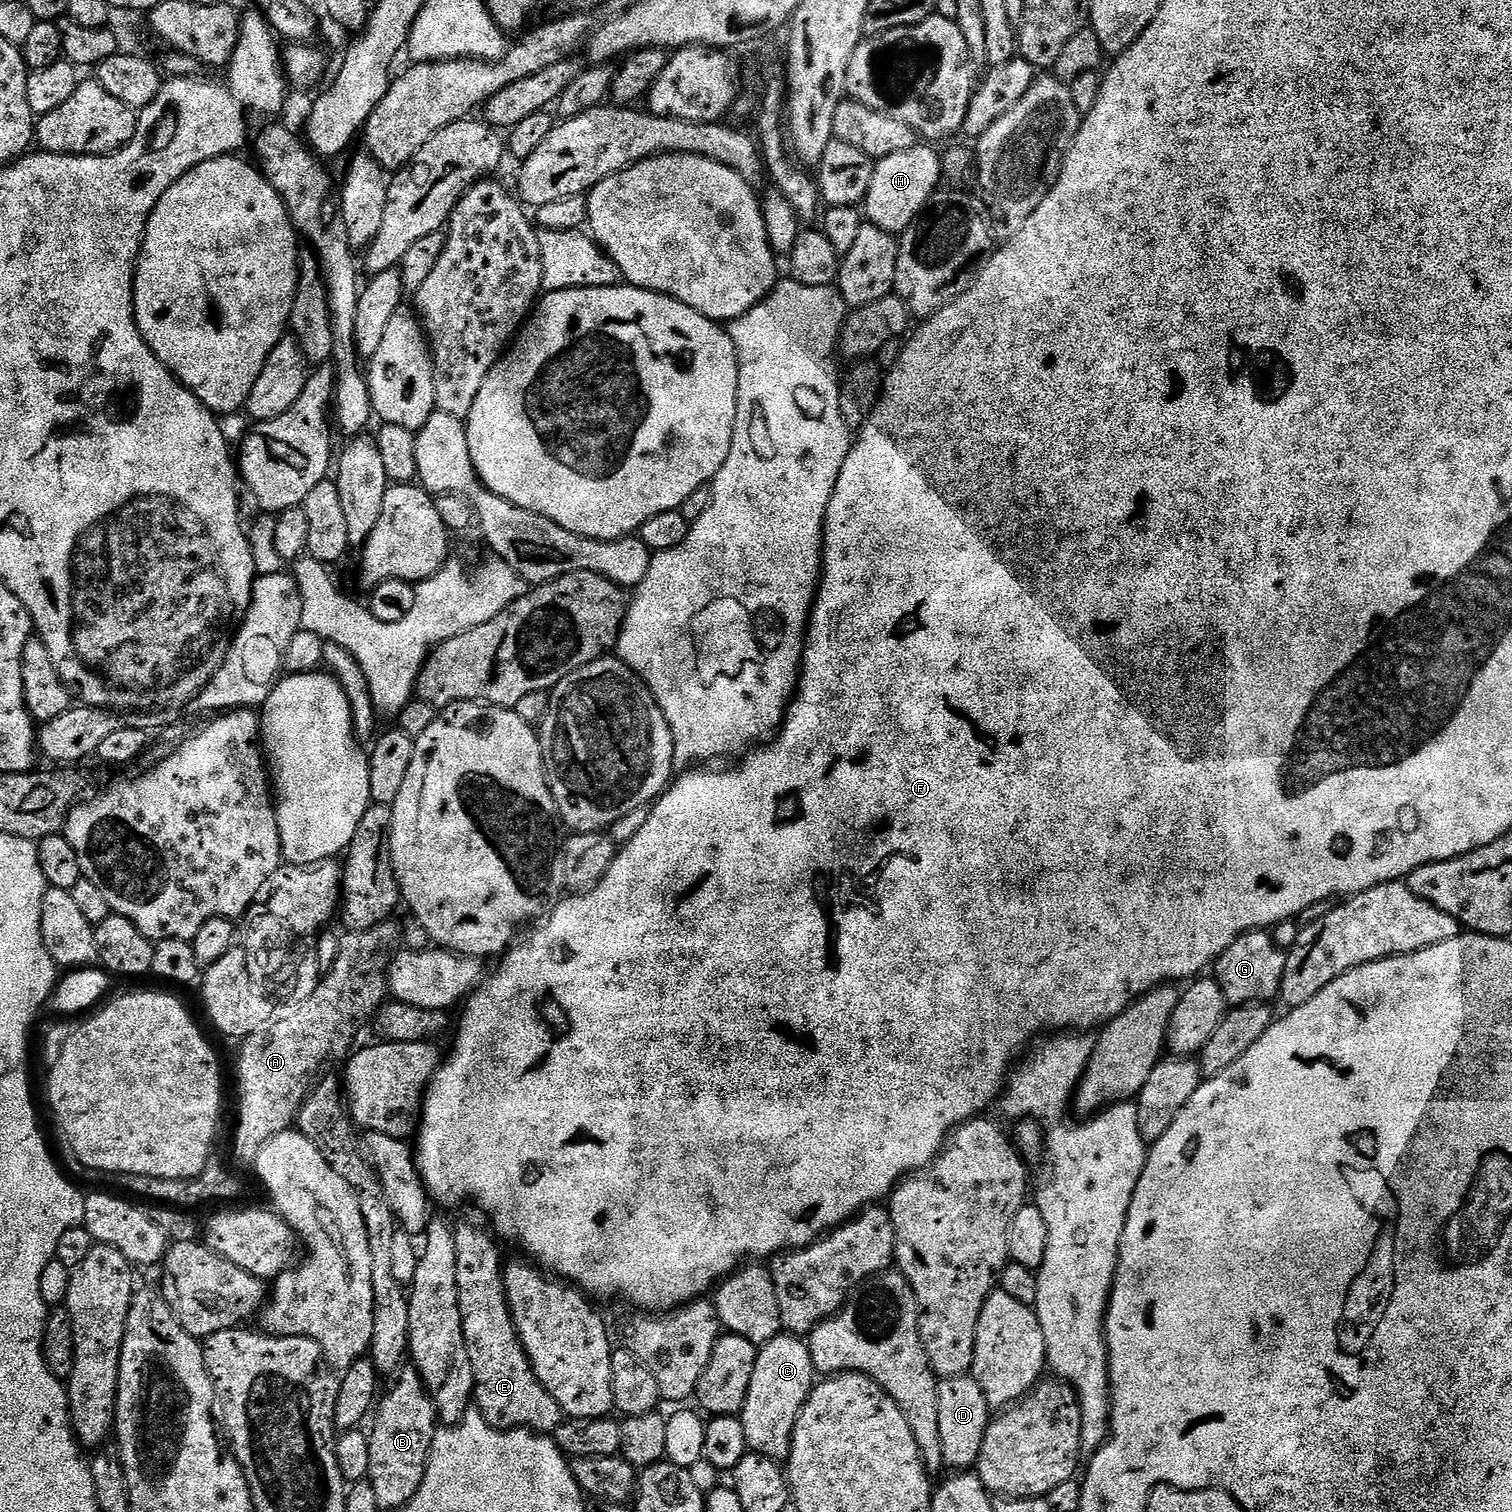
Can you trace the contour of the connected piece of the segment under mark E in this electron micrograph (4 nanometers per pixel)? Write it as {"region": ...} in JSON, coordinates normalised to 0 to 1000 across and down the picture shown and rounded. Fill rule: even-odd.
{"region":[[[312,798],[310,799],[312,800],[311,800],[304,808],[301,808],[299,818],[302,822],[302,829],[303,829],[302,842],[303,843],[303,861],[304,862],[304,866],[306,866],[306,880],[307,880],[307,884],[308,885],[308,890],[310,891],[310,895],[311,896],[311,903],[313,906],[313,914],[315,915],[315,919],[313,921],[314,933],[317,934],[319,938],[321,938],[321,940],[327,944],[332,944],[334,946],[337,944],[348,944],[358,948],[367,948],[368,943],[373,941],[374,937],[373,933],[372,933],[369,930],[369,927],[366,927],[366,925],[364,925],[364,922],[361,922],[358,914],[356,914],[356,911],[353,909],[353,906],[349,900],[349,896],[347,895],[347,891],[344,887],[344,884],[341,882],[341,878],[339,874],[339,868],[336,866],[336,856],[333,854],[333,840],[332,838],[332,833],[331,833],[330,825],[331,823],[329,822],[329,818],[327,817],[324,812],[323,805],[317,801],[317,798]]]}

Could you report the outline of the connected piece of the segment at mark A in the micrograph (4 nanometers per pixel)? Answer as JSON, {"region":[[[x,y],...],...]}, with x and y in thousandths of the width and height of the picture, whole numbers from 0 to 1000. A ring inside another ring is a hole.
{"region":[[[256,608],[242,615],[227,617],[224,620],[224,628],[220,640],[212,646],[205,660],[188,663],[178,675],[173,676],[173,679],[161,686],[159,702],[156,704],[156,717],[159,719],[159,728],[156,730],[156,762],[160,767],[169,768],[169,764],[173,758],[176,758],[176,755],[179,755],[179,753],[191,748],[195,744],[196,737],[210,711],[208,709],[216,701],[232,696],[236,690],[235,681],[243,674],[244,675],[256,662],[256,642],[259,638],[261,624],[265,622],[265,614],[260,610]]]}

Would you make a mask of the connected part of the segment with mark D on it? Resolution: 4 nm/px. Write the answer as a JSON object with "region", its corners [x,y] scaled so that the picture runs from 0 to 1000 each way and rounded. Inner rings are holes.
{"region":[[[642,909],[625,910],[620,915],[620,946],[623,950],[623,964],[630,972],[643,972],[649,962],[649,951],[655,941],[655,932],[649,917]]]}

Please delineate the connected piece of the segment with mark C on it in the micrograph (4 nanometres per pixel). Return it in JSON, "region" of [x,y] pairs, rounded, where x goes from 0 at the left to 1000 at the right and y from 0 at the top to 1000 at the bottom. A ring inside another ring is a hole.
{"region":[[[517,882],[502,890],[499,901],[499,911],[496,911],[496,919],[489,935],[497,960],[510,966],[521,966],[528,935],[540,913],[541,908],[536,898],[536,893],[530,884]]]}

